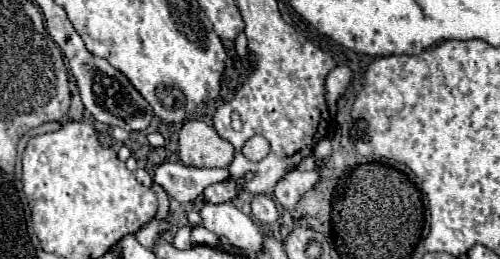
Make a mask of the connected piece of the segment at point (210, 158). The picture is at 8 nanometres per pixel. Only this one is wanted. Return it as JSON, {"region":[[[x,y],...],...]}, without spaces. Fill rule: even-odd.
{"region":[[[190,119],[180,129],[178,155],[184,165],[192,167],[228,167],[234,147],[212,125],[202,119]]]}

